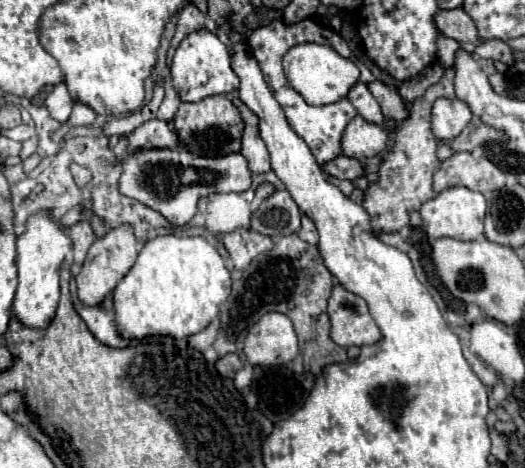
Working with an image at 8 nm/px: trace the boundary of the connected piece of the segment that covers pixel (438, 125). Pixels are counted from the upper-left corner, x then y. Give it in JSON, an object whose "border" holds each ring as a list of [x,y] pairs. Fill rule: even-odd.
{"border":[[[438,98],[432,106],[432,132],[436,138],[448,142],[470,124],[472,112],[466,102],[454,98]]]}

